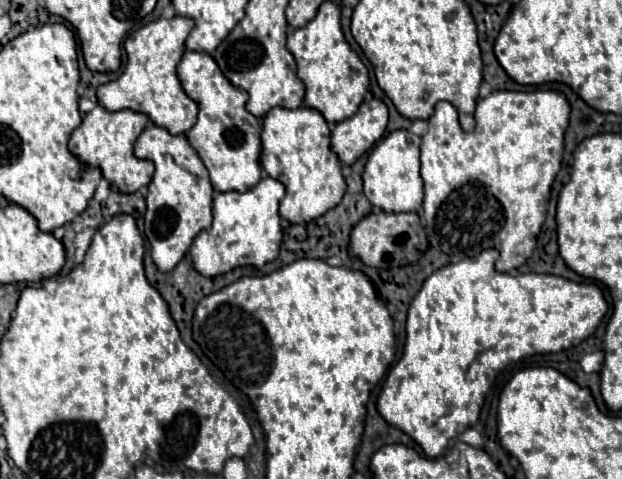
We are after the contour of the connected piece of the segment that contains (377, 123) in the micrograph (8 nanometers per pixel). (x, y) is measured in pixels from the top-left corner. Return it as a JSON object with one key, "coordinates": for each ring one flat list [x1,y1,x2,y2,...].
{"coordinates":[[368,97,356,115,340,121,332,131,332,149,342,163,352,165,370,151,384,135,388,125,388,107,384,101]]}

